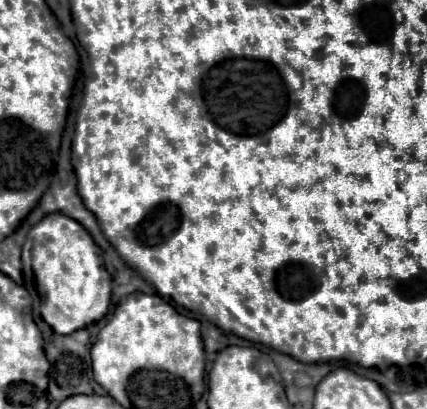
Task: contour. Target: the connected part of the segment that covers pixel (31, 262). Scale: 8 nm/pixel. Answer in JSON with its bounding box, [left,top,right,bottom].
[21,214,112,334]

